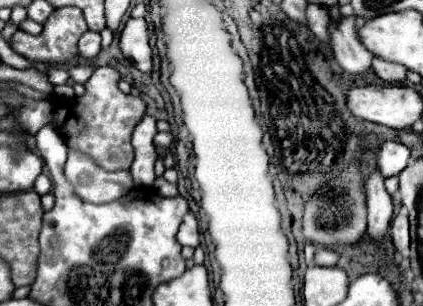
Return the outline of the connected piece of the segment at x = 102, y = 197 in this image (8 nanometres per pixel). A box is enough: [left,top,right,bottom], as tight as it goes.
[65,148,135,204]

